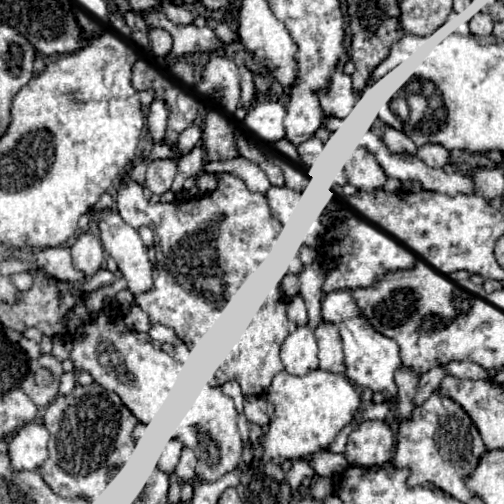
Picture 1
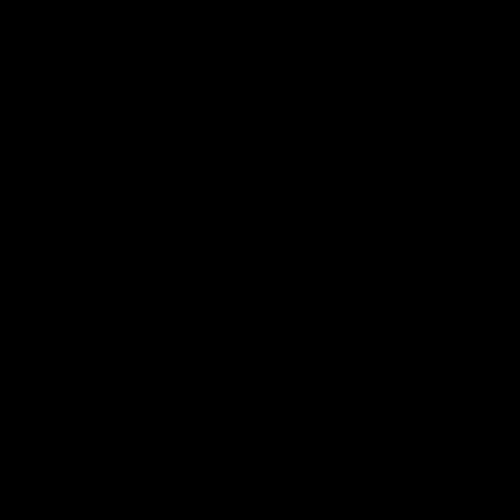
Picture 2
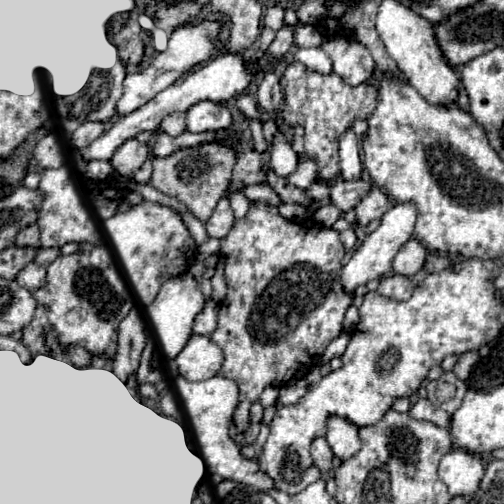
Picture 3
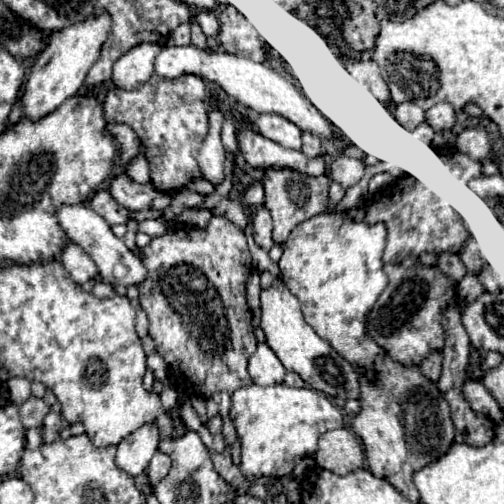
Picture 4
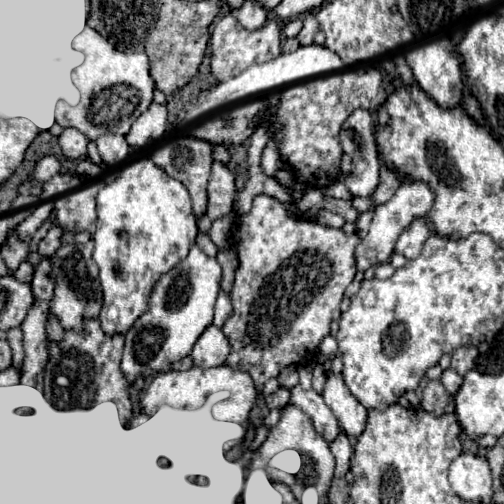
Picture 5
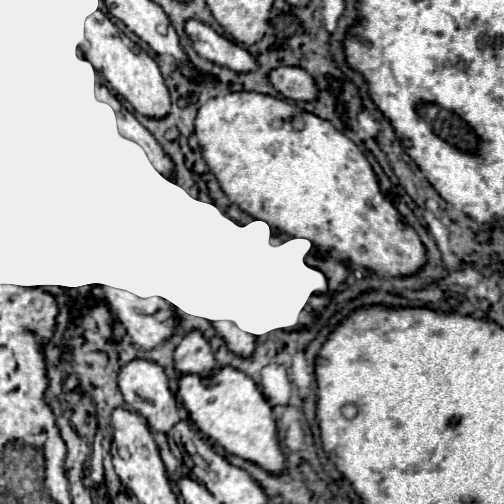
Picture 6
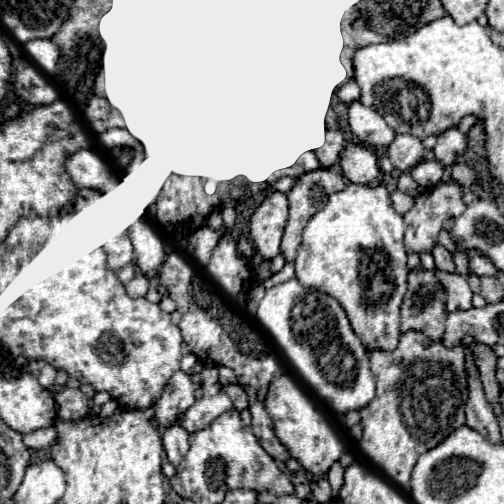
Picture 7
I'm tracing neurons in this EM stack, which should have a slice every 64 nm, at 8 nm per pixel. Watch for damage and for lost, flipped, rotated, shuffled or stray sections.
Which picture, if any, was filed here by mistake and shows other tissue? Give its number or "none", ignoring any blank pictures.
6

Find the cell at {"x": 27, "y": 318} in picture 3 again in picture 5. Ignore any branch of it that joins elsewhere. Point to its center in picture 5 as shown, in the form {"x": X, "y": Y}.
{"x": 2, "y": 302}

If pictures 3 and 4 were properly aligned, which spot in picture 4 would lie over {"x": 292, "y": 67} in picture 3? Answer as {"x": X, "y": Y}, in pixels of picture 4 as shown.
{"x": 193, "y": 70}

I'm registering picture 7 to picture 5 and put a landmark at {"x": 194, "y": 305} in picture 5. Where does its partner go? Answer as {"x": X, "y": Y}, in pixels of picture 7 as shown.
{"x": 291, "y": 334}

